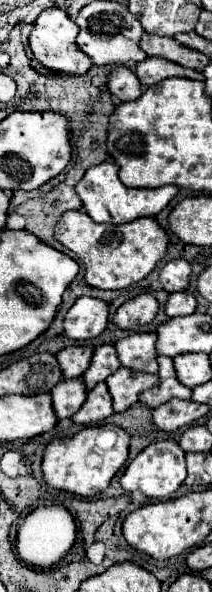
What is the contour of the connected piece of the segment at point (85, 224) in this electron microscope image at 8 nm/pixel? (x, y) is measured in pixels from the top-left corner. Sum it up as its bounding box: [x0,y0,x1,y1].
[55,212,167,290]

